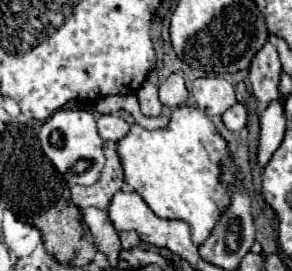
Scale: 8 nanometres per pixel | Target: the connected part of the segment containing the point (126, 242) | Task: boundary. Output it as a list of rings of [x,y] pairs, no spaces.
[[[121,231],[119,239],[121,239],[121,247],[127,249],[127,251],[133,249],[133,247],[137,247],[141,243],[141,239],[139,239],[139,235],[135,231]]]

